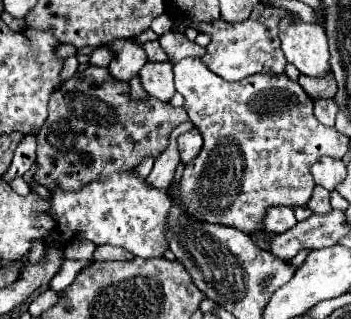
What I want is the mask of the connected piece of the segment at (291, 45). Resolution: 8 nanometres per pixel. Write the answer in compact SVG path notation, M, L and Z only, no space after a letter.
M283 16L279 40L287 62L295 64L301 74L323 76L331 72L327 36L319 24L301 24L293 16Z

